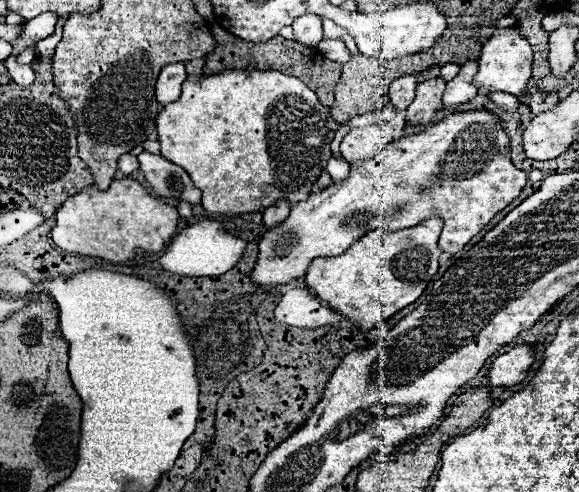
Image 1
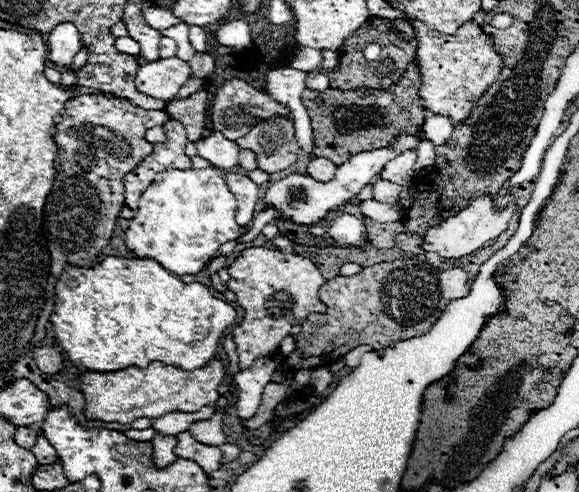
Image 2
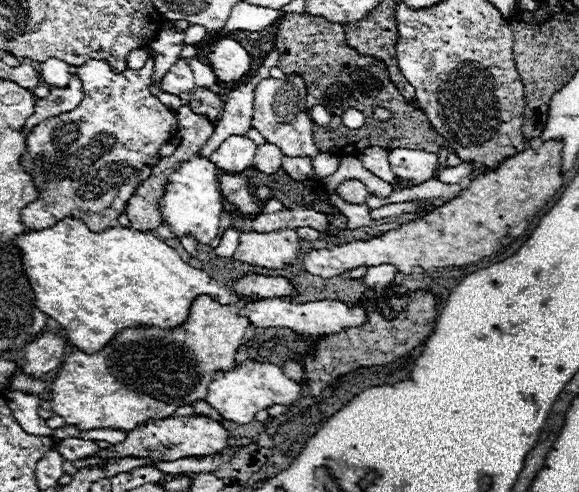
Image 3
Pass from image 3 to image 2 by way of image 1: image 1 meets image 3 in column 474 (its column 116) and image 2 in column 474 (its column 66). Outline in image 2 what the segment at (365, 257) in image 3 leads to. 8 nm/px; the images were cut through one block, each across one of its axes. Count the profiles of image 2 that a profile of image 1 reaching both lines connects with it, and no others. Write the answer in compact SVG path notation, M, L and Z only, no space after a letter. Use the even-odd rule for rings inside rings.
M484 194L476 200L470 200L468 206L464 210L460 210L456 216L446 218L438 226L430 226L422 238L422 250L436 252L442 258L468 256L472 252L476 252L478 248L484 248L496 236L500 236L508 228L508 222L510 222L514 212L516 212L516 202L510 202L506 208L496 208L490 194Z

